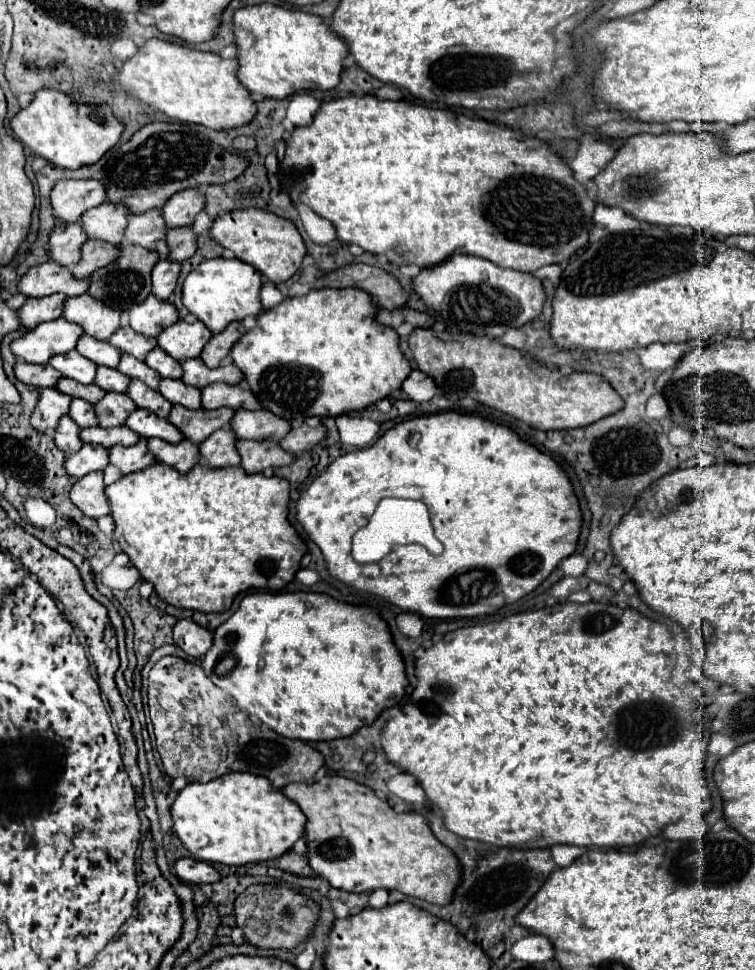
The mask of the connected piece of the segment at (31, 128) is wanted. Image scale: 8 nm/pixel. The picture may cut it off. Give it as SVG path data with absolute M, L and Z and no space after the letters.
M39 90L33 102L11 120L11 128L15 138L29 146L37 156L43 156L51 164L69 170L95 164L119 142L125 130L123 122L113 114L111 106L79 104L59 90Z

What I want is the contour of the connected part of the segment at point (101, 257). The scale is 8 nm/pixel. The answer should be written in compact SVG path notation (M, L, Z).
M87 240L83 246L83 258L73 268L75 278L89 278L89 274L93 274L93 270L103 268L109 262L113 262L113 258L117 258L117 254L119 254L119 246L109 246L109 242Z

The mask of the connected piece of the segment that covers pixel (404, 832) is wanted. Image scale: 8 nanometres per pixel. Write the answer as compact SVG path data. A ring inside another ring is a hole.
M325 776L313 784L289 784L281 792L297 802L307 816L309 864L321 878L327 878L333 888L347 892L371 892L377 888L399 890L439 906L447 906L453 900L453 890L457 882L461 882L461 864L457 856L435 838L429 830L429 822L421 814L395 812L389 802L377 798L369 786L345 776Z

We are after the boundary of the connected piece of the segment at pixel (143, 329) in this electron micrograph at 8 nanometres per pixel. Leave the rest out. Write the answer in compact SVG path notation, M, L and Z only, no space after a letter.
M153 294L129 310L129 326L143 336L159 336L161 330L175 324L177 320L177 308L167 300L155 298Z

